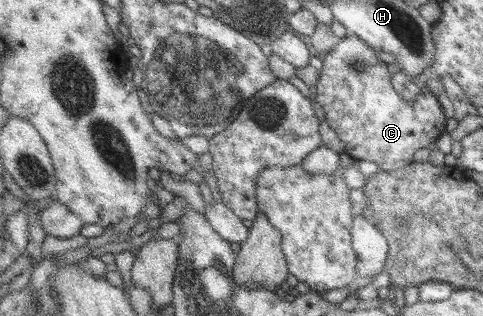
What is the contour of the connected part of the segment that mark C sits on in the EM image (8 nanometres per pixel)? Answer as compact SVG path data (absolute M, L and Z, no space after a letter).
M349 34L340 40L337 46L322 59L323 65L316 86L316 100L326 112L326 122L344 144L345 152L355 160L374 162L379 170L392 172L413 163L417 150L425 148L429 142L439 136L443 130L446 115L442 106L427 90L415 100L405 100L395 90L392 83L393 74L387 63L379 60L379 51L373 50L362 38Z

